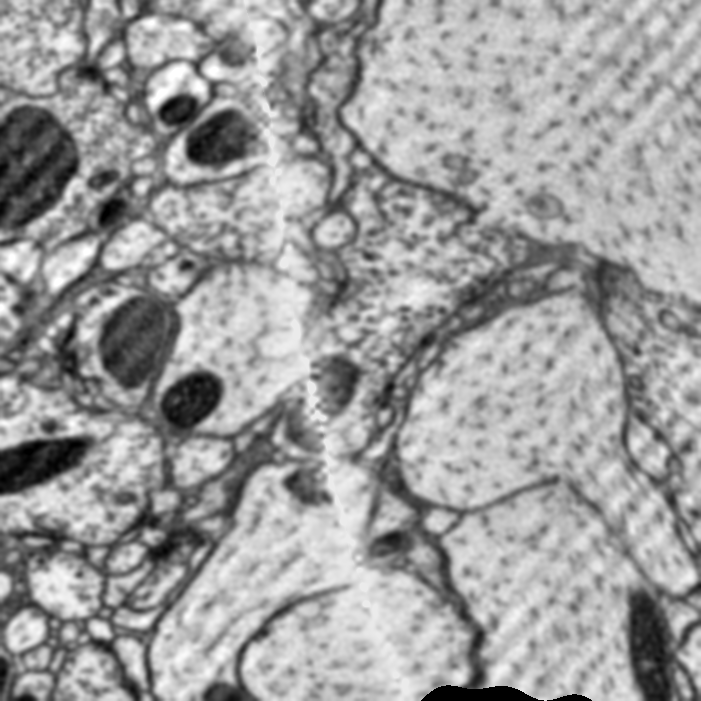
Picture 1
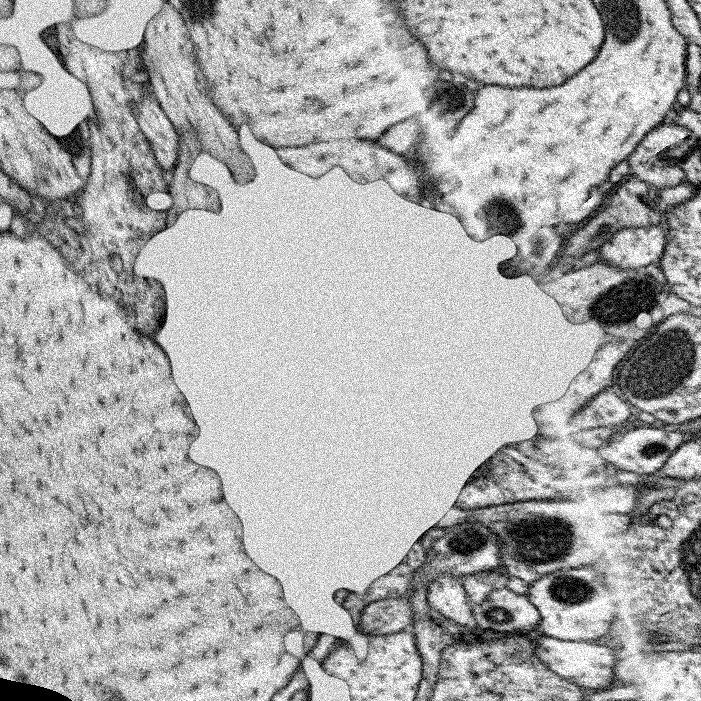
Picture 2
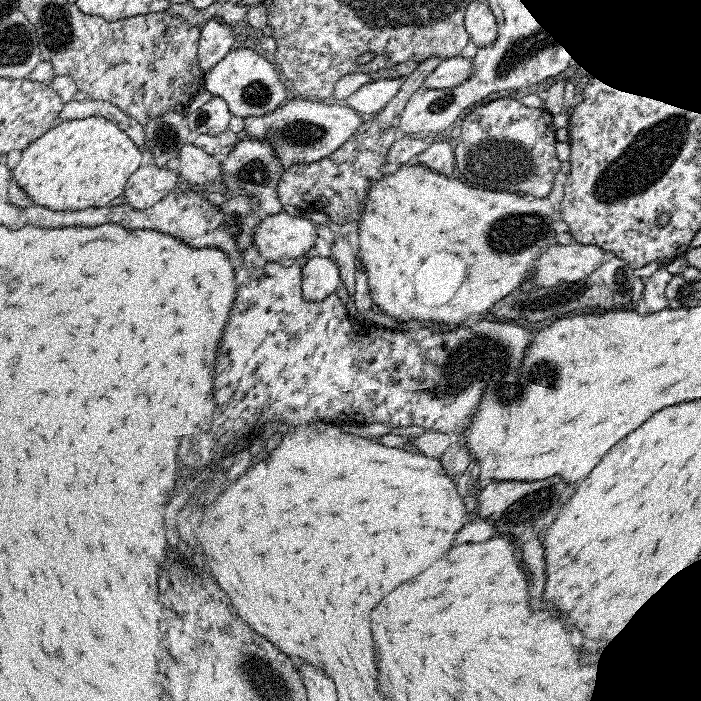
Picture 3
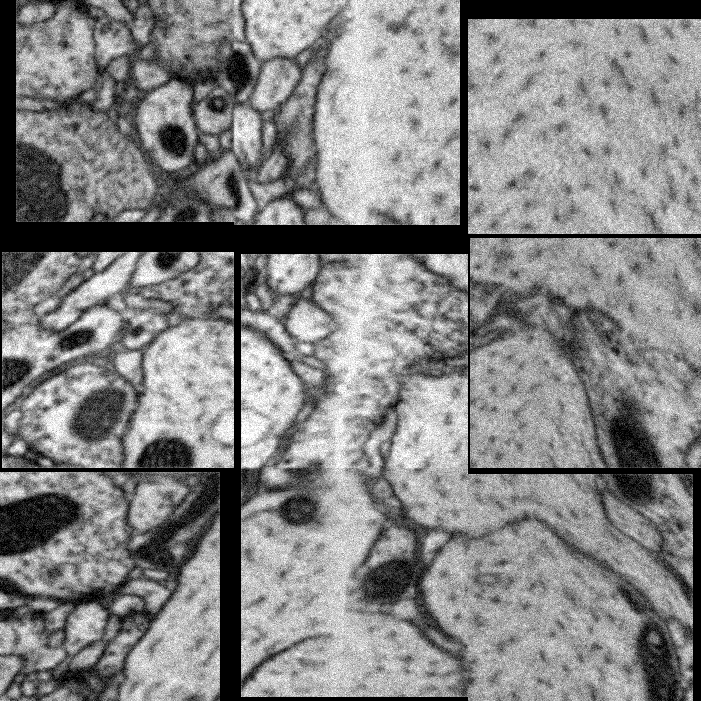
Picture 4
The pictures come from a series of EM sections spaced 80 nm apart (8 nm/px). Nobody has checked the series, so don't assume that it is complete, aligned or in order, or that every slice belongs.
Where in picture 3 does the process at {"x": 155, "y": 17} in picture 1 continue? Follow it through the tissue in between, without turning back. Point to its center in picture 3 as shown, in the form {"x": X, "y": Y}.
{"x": 216, "y": 39}

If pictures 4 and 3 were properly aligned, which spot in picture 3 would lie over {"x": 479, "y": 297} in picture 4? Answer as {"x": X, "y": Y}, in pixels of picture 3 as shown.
{"x": 189, "y": 443}

